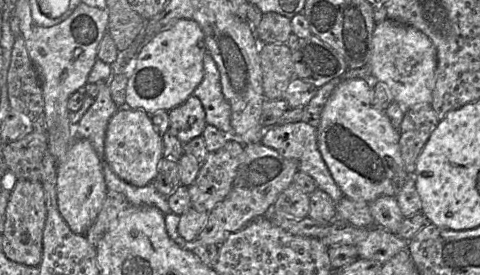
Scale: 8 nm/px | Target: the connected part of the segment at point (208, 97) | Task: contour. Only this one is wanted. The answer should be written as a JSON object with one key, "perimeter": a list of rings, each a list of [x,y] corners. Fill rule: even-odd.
{"perimeter":[[[208,52],[203,58],[203,69],[203,79],[193,91],[193,95],[202,102],[207,124],[214,125],[230,137],[234,137],[231,106],[222,93],[219,70]]]}

